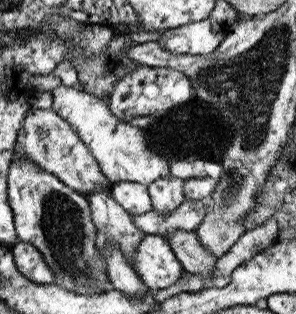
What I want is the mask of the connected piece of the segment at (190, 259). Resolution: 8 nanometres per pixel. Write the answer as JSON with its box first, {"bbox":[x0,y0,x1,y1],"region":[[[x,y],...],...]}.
{"bbox":[163,230,219,278],"region":[[[174,230],[163,238],[170,244],[185,271],[199,273],[205,278],[211,276],[219,257],[206,251],[193,231]]]}

